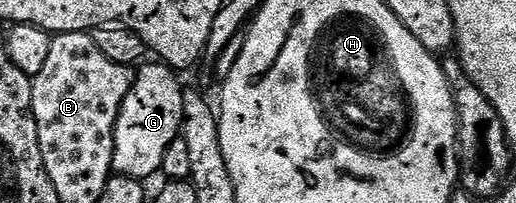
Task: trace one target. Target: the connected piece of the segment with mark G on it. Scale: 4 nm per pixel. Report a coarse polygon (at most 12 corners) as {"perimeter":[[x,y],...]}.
{"perimeter":[[144,63],[117,114],[112,169],[144,182],[180,139],[184,85]]}

